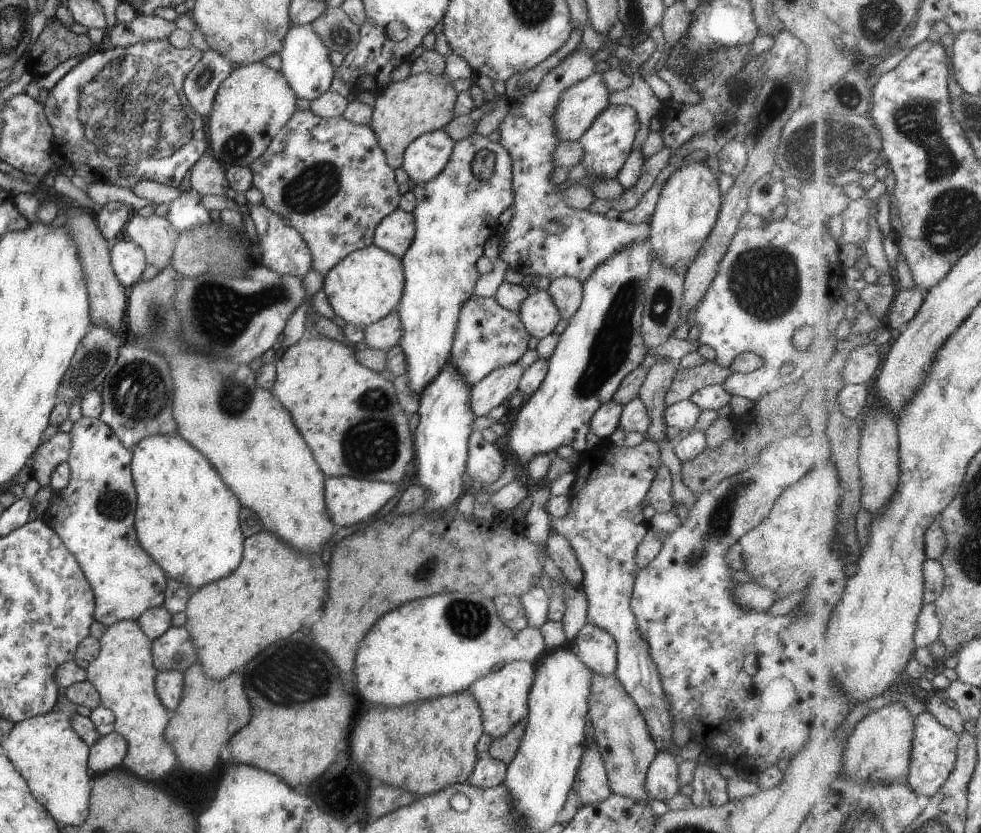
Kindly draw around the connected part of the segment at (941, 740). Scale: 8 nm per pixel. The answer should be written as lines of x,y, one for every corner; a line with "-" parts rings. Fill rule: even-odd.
928,710
916,718
916,738
912,750
912,762
907,783
922,798
923,802
941,792
952,776
958,761
960,736
949,727
943,726

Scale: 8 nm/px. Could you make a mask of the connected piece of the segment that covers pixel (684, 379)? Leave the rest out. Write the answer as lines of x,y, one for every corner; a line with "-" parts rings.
714,361
692,368
678,368
664,396
667,405
688,399
693,392
707,385
721,385
729,376
729,370
721,368

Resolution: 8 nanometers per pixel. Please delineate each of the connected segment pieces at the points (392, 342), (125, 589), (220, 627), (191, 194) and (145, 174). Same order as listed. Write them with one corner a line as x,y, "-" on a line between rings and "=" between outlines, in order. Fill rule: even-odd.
397,309
391,310
383,318
364,328
362,342
369,348
388,351
398,344
402,335
402,326
=
81,417
72,424
68,435
70,447
66,462
70,468
69,481
64,488
52,491
42,520
73,554
89,583
94,596
94,620
106,627
120,620
135,621
148,608
162,606
167,578
135,538
133,523
136,492
130,469
132,449
125,448
113,431
98,418
=
257,532
249,538
245,538
243,542
243,558
239,562
239,566
233,570
233,574
227,574
219,580
214,580
209,584
203,585
195,590
195,592
189,597
184,612
186,614
186,620
184,622
184,627
189,631
192,643
194,644
194,649
196,650
196,662
201,665
201,668
204,670
204,675
210,679
222,679
225,678
225,675
228,675
230,672
240,670
245,662
253,656
257,656
265,646
269,646
271,642
277,642
277,640
283,640
287,638
289,634
293,634
295,630
301,628
303,624
303,616
309,616
311,612
319,610
321,604
323,604
323,598
325,598
325,592
327,592
327,566
323,564
323,560
317,556
317,554
311,554
309,556
301,556
299,552
293,552
287,544
283,544
281,540
273,538
269,532
=
193,189
183,191
168,203
165,220
178,232
210,221
207,211
201,205
201,195
=
168,39
137,41
135,44
126,47
96,47
88,52
88,56
81,59
75,66
71,67
55,85
48,90
48,95
43,104
44,113
52,128
52,148
53,156
57,163
71,164
71,162
79,162
79,164
87,164
91,172
99,180
120,186
121,188
130,188
139,180
153,181
168,187
179,186
179,182
185,178
187,170
190,170
193,163
205,152
209,151
208,143
205,141
203,133
203,121
200,114
197,114
193,107
189,104
184,92
182,91
182,82
185,75
193,68
193,65
201,58
202,52
189,45
184,49
176,49
171,46
-
120,168
126,168
126,177
119,174

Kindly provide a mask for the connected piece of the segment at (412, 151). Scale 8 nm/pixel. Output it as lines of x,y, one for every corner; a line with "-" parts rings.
443,128
423,133
406,146
401,167
413,182
427,182
444,169
453,145
454,140

